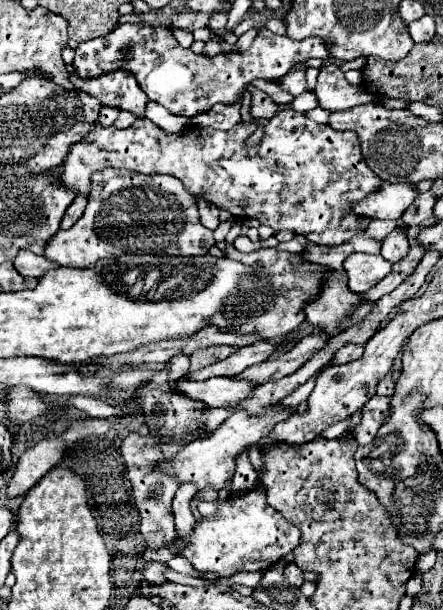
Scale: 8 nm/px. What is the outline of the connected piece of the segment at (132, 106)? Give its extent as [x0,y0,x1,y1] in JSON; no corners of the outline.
[72,69,148,117]

